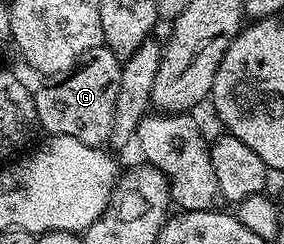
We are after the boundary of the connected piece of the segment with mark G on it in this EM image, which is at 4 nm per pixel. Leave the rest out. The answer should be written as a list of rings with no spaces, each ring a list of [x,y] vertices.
[[[103,43],[84,54],[63,81],[33,90],[38,124],[55,137],[80,139],[80,143],[105,146],[114,126],[116,91],[120,91],[122,61]]]

